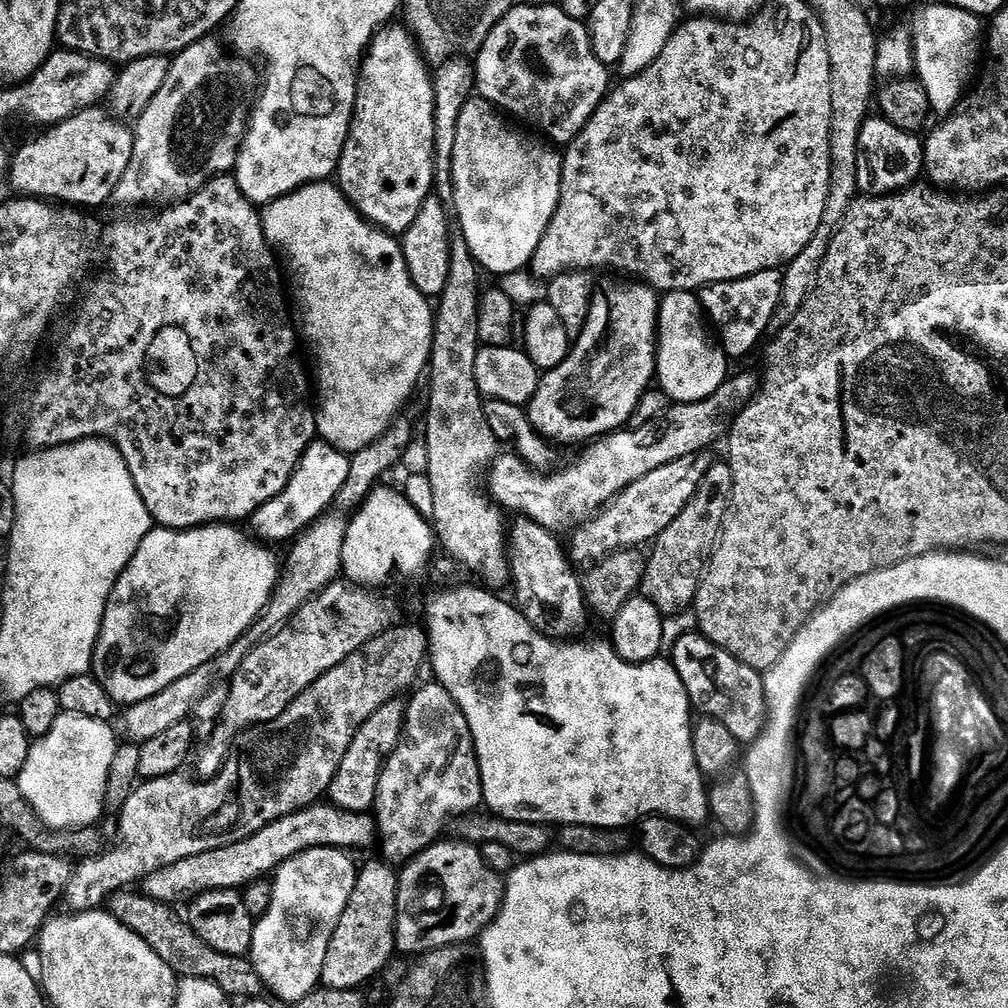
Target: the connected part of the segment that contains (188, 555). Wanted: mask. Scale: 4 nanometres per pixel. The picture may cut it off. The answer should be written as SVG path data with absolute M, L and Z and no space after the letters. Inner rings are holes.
M231 523L211 524L202 528L190 528L187 532L175 532L172 528L153 527L146 534L146 538L138 546L134 558L126 566L124 573L118 578L110 598L106 602L106 610L102 618L100 636L96 640L96 648L92 652L91 675L106 690L108 686L108 672L116 662L116 656L120 654L118 640L124 636L122 632L114 632L122 622L118 618L122 602L126 598L158 598L158 618L162 620L176 620L178 624L178 636L172 638L166 652L172 652L174 658L162 660L168 668L174 670L158 670L158 686L148 686L148 700L154 698L162 690L171 688L173 684L179 684L189 676L198 666L210 662L218 654L230 650L234 642L238 642L252 629L253 624L264 612L264 607L270 602L273 592L282 579L282 568L276 565L276 556L259 539L251 540L244 532L239 532L239 527Z

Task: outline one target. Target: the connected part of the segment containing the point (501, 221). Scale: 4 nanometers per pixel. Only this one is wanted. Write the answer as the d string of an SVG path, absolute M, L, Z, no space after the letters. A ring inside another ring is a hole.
M468 100L466 106L462 106L462 118L458 118L458 135L454 141L452 162L451 203L456 204L455 219L456 216L460 219L457 220L458 226L474 254L476 263L485 273L493 272L497 278L520 272L531 265L534 250L538 250L538 242L542 242L546 226L550 226L550 218L554 218L564 169L564 157L551 143L535 135L527 136L515 128L515 123L512 125L507 122L512 123L505 119L496 105L489 100Z

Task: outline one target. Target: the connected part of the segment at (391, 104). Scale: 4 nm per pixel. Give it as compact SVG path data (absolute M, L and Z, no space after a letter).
M396 23L381 28L362 57L352 125L334 173L340 191L357 212L389 234L403 234L418 218L418 210L433 195L436 179L434 76L416 37L403 23Z

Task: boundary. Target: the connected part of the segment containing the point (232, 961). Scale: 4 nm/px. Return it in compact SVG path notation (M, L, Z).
M175 911L170 916L144 916L144 932L148 932L148 936L156 936L155 948L160 948L160 952L168 956L165 962L173 970L179 969L181 973L184 971L183 975L188 978L209 980L230 998L258 998L263 995L263 984L245 957L230 957L211 949L195 936L194 930L187 923L180 924L180 920L181 917Z

